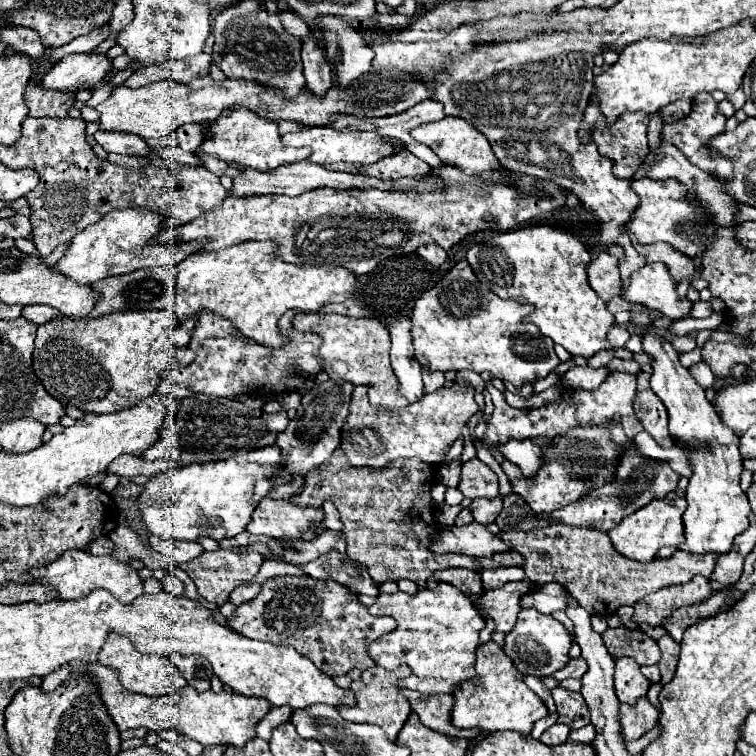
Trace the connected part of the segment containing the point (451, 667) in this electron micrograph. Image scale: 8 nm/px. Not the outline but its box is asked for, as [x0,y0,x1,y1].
[368,582,484,696]

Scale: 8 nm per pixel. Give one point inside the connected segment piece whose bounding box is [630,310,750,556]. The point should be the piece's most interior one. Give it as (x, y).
(718, 510)

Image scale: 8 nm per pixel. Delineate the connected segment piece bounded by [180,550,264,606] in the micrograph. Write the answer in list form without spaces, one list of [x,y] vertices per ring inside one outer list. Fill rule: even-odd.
[[[216,550],[216,552],[204,552],[200,554],[198,558],[194,560],[188,560],[188,562],[182,562],[180,568],[192,578],[192,582],[196,584],[200,596],[204,596],[208,602],[216,604],[216,606],[222,606],[230,592],[240,586],[242,582],[246,580],[252,580],[260,566],[264,562],[264,556],[260,552],[232,552],[232,550]]]

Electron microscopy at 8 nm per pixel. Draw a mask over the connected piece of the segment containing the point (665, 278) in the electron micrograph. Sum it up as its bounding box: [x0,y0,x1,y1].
[624,262,692,320]

